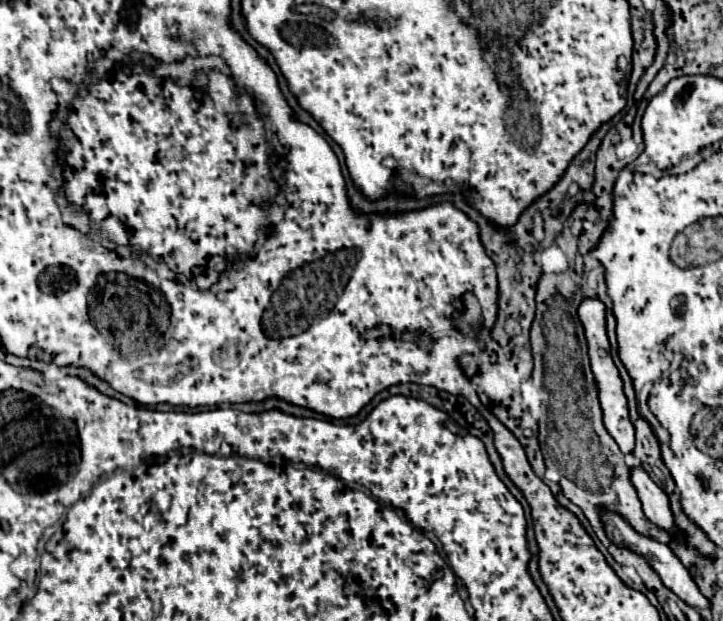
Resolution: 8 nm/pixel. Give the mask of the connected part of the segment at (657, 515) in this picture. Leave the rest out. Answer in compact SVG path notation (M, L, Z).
M632 468L632 484L638 492L638 498L642 502L646 518L650 522L654 522L658 528L666 530L670 536L682 538L678 528L676 528L666 492L658 484L654 484L652 478L642 468Z

